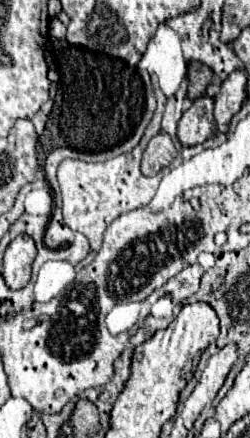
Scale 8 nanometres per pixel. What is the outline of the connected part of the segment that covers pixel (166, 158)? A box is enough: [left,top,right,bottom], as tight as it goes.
[142,131,176,175]

